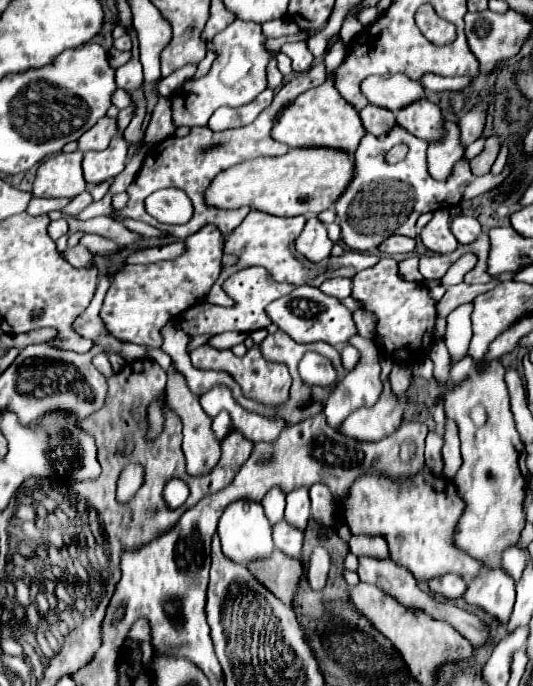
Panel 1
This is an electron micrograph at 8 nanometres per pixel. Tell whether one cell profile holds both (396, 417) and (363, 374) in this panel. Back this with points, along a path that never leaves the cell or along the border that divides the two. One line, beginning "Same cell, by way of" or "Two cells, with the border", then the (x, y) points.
Two cells, with the border (340, 432), (342, 421), (345, 421), (346, 417), (350, 416), (350, 413), (364, 407), (371, 408), (371, 406), (377, 403), (384, 388), (383, 382)

